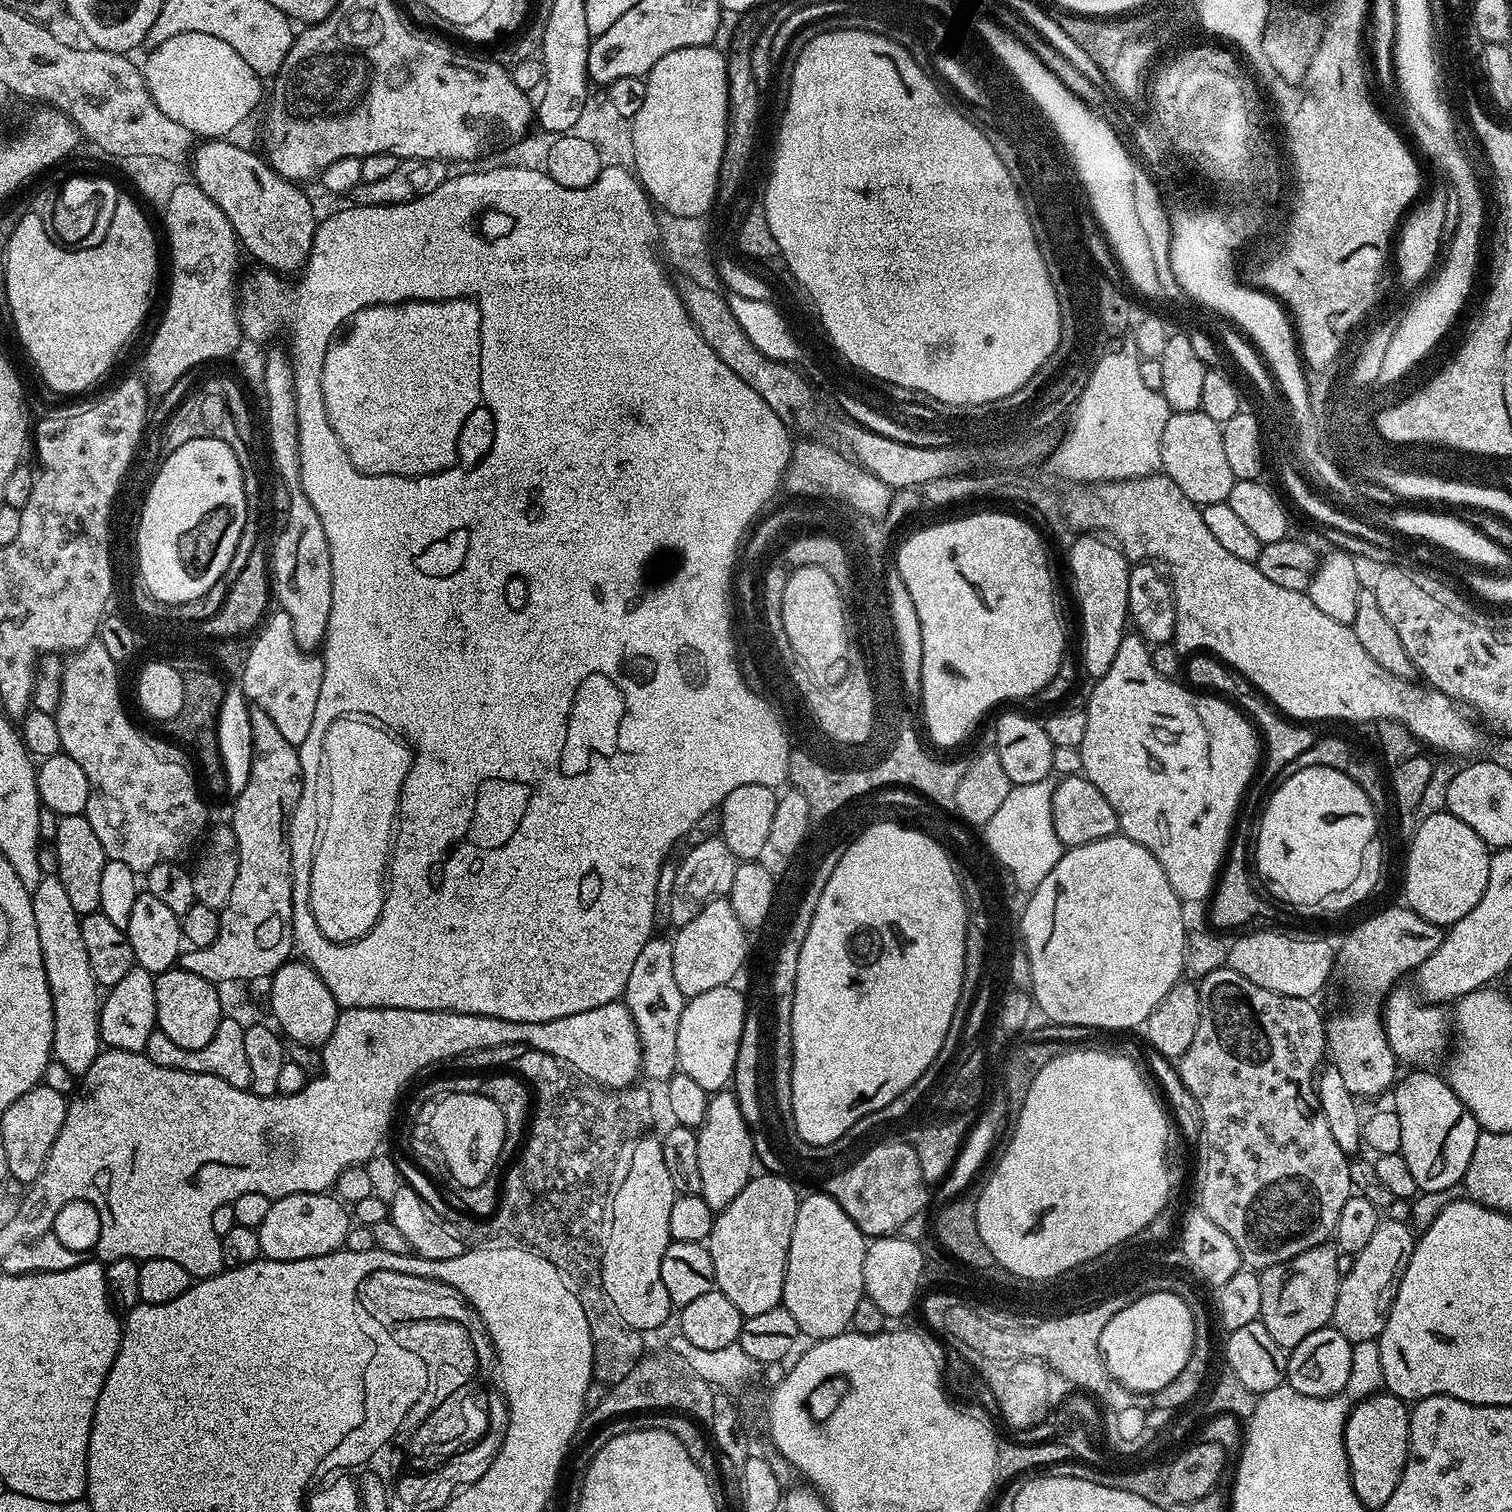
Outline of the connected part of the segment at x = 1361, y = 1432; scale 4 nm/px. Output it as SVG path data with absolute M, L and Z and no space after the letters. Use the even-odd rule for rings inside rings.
M1391 1394L1367 1396L1359 1404L1352 1405L1352 1413L1349 1414L1344 1427L1346 1458L1354 1486L1354 1494L1358 1494L1358 1498L1369 1510L1379 1510L1383 1504L1390 1502L1390 1494L1394 1494L1394 1486L1398 1486L1398 1482L1402 1478L1402 1470L1408 1461L1409 1415L1409 1405Z

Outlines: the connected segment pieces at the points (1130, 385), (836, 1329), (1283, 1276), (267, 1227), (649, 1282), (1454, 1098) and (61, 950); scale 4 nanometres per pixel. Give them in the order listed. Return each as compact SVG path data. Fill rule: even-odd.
M1130 353L1112 355L1100 364L1096 376L1089 377L1072 413L1069 437L1061 438L1060 445L1053 450L1048 460L1065 482L1072 482L1075 476L1092 476L1092 460L1096 460L1096 476L1106 476L1109 480L1137 480L1140 476L1153 475L1160 468L1162 430L1166 430L1170 409L1160 391L1150 390L1150 386L1142 382L1140 362L1135 361ZM1080 432L1088 432L1084 436L1084 444L1079 440Z
M826 1194L804 1196L799 1201L797 1221L790 1238L785 1264L782 1307L798 1322L801 1337L809 1341L834 1338L849 1331L858 1302L865 1299L864 1250L866 1237Z
M1331 1243L1319 1244L1285 1264L1275 1264L1259 1273L1262 1286L1259 1320L1265 1324L1274 1342L1284 1342L1284 1350L1296 1348L1298 1342L1314 1334L1314 1330L1322 1330L1331 1325L1342 1275L1339 1258L1337 1249Z
M322 1192L290 1194L273 1200L266 1219L260 1224L260 1251L270 1260L318 1258L341 1251L349 1227L349 1209L335 1195Z
M645 1134L640 1137L640 1141L634 1146L634 1159L630 1162L630 1170L626 1170L626 1178L622 1178L622 1186L618 1186L618 1190L612 1199L612 1225L610 1226L610 1238L604 1247L604 1261L600 1264L600 1277L602 1278L602 1286L604 1293L608 1296L609 1302L614 1310L618 1310L618 1314L622 1314L622 1322L626 1322L632 1328L637 1328L641 1334L649 1334L655 1328L660 1328L668 1320L668 1315L673 1315L674 1305L670 1302L670 1294L666 1294L666 1286L662 1282L662 1254L666 1254L669 1243L672 1240L670 1234L670 1206L674 1206L678 1193L674 1190L674 1182L670 1179L670 1173L666 1170L666 1158L664 1157L664 1146L659 1135Z
M1408 1070L1399 1077L1394 1085L1396 1104L1394 1110L1398 1114L1398 1123L1402 1126L1402 1146L1399 1156L1406 1158L1406 1166L1414 1177L1420 1192L1448 1192L1459 1185L1466 1174L1466 1166L1470 1166L1470 1157L1474 1154L1474 1142L1478 1142L1481 1134L1480 1123L1470 1114L1468 1107L1461 1102L1458 1094L1448 1085L1443 1075L1435 1076L1432 1070Z
M55 874L41 875L38 886L31 889L31 893L34 923L38 926L38 946L42 946L42 966L46 970L54 1010L52 1054L55 1060L66 1066L66 1070L70 1070L72 1076L83 1078L102 1051L102 996L96 993L98 985L86 958L86 945L82 942L80 929L81 917L70 903L66 886L62 886L59 876Z

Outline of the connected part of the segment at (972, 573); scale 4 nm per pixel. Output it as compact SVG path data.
M972 512L957 520L944 520L929 528L920 528L900 544L894 559L901 582L906 586L908 599L914 602L918 622L921 624L921 698L923 700L922 724L928 736L940 748L952 748L968 736L968 731L983 718L992 704L1000 704L1007 696L1028 696L1032 688L1044 688L1060 672L1064 660L1064 624L1056 609L1056 592L1052 589L1052 572L1048 569L1048 556L1040 536L1020 516L1008 512Z

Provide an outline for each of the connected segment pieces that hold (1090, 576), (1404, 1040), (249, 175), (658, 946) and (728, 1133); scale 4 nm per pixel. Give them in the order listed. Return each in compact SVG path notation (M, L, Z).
M1080 534L1068 548L1068 568L1072 571L1072 588L1080 607L1080 656L1089 677L1102 677L1122 642L1128 614L1128 569L1130 561L1111 539L1100 534Z
M1393 987L1382 1005L1382 1019L1390 1046L1401 1065L1432 1066L1450 1048L1449 1013L1447 1016L1443 1007L1421 1000L1411 987L1400 987Z
M208 138L197 143L190 160L191 179L193 176L199 191L223 210L243 251L260 263L257 265L277 274L299 273L308 261L318 223L311 198L299 183L281 176L267 159L230 141Z
M653 938L646 942L646 946L642 946L642 954L638 954L634 970L630 970L630 978L624 987L622 1003L630 1010L634 1026L638 1030L642 1050L640 1067L643 1075L661 1082L671 1080L678 1071L678 1022L682 1018L686 1003L682 990L678 990L678 981L674 979L671 939Z
M721 1090L709 1099L708 1109L704 1121L696 1132L698 1138L698 1174L702 1177L702 1190L699 1196L704 1199L706 1206L712 1208L713 1213L719 1213L728 1207L730 1202L741 1193L749 1180L754 1176L754 1153L752 1151L752 1132L748 1129L746 1118L742 1118L742 1110L738 1106L738 1098L731 1090Z

